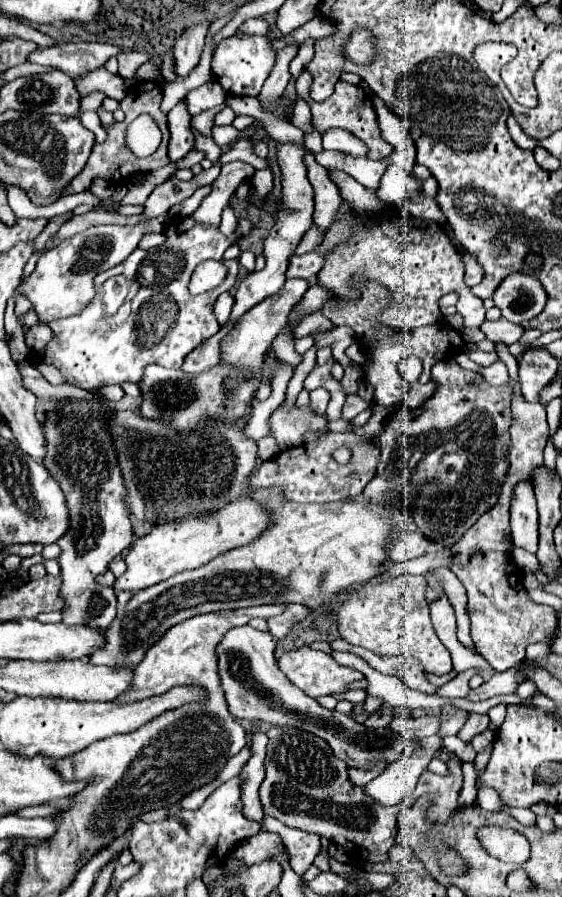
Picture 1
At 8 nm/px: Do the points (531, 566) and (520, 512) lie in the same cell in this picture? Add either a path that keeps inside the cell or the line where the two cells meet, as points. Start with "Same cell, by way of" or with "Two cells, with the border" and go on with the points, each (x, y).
Two cells, with the border (513, 546), (523, 548), (523, 550), (527, 550), (527, 552), (536, 554)

